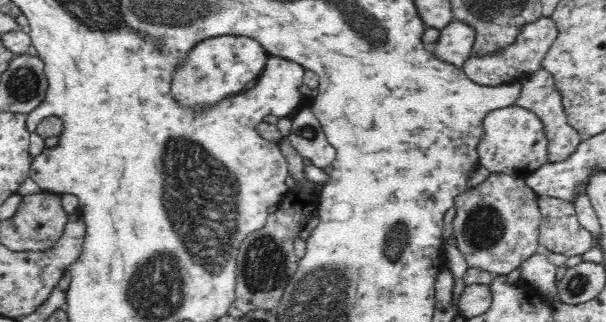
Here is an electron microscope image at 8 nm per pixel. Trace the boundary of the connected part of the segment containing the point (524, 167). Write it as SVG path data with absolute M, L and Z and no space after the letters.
M518 104L492 110L484 118L486 134L478 144L480 166L492 173L503 173L525 179L547 164L547 139L542 133L540 119L531 111Z

